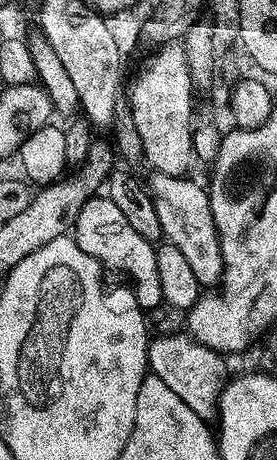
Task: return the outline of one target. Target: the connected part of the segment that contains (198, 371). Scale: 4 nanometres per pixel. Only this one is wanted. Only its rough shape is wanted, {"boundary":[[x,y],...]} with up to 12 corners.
{"boundary":[[185,333],[150,338],[149,373],[196,416],[219,413],[227,359]]}

